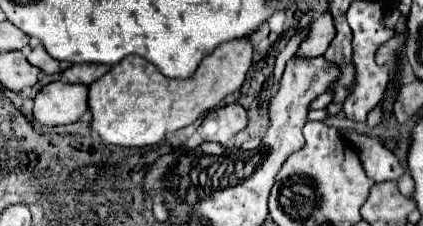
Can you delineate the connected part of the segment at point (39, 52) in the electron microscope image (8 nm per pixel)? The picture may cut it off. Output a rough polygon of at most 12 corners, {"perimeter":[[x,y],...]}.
{"perimeter":[[36,46],[28,62],[46,74],[60,74],[62,64],[44,46]]}

